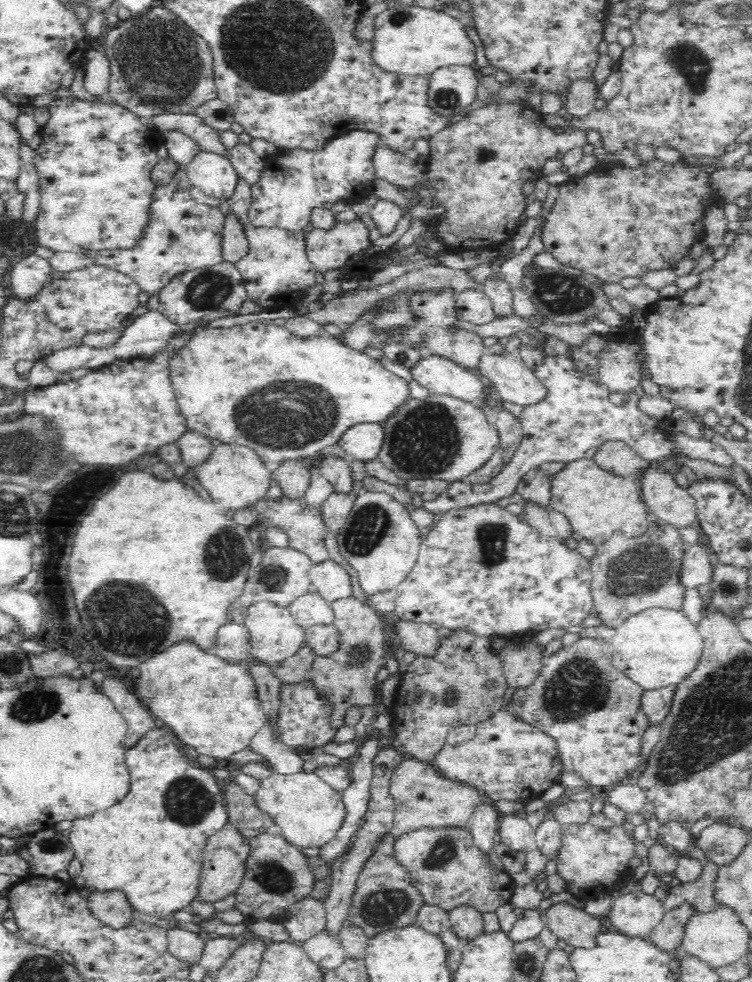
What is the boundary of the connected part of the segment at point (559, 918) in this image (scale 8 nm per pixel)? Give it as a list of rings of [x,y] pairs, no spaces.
[[[554,903],[543,913],[548,930],[573,947],[590,948],[600,932],[600,918],[570,903]]]

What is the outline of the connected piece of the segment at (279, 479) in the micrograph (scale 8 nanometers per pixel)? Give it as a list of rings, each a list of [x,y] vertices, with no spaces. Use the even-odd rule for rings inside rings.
[[[302,459],[284,460],[274,472],[271,480],[275,490],[283,492],[286,496],[302,496],[308,488],[311,479],[311,470]]]

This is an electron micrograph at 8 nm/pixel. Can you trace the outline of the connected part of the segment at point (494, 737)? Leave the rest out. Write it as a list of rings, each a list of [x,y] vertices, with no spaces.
[[[504,708],[478,723],[471,740],[459,746],[442,745],[430,763],[442,776],[472,785],[492,803],[500,800],[530,802],[553,783],[558,784],[562,772],[550,736]]]

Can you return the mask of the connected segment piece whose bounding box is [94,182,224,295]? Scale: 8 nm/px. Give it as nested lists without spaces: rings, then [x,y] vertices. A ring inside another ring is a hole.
[[[176,182],[160,185],[150,206],[150,224],[142,240],[130,250],[96,251],[94,264],[104,265],[134,279],[142,291],[157,294],[175,274],[223,260],[221,234],[224,215],[216,206],[198,203]]]

